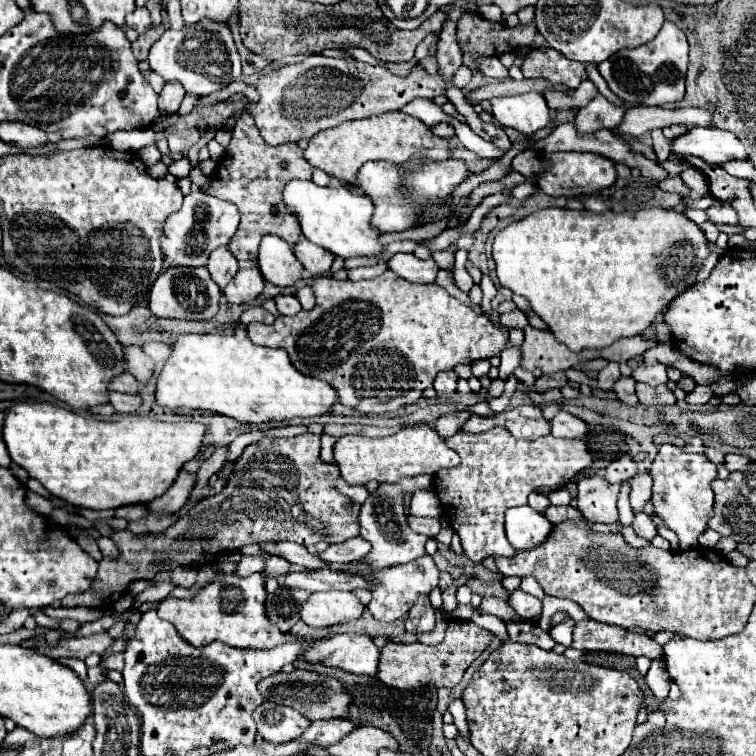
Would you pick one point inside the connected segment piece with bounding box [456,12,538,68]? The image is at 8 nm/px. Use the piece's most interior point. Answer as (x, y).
(476, 35)

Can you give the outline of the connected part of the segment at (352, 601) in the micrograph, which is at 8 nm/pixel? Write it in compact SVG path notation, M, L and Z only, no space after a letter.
M314 592L300 604L300 620L314 628L326 628L358 618L364 606L352 592Z

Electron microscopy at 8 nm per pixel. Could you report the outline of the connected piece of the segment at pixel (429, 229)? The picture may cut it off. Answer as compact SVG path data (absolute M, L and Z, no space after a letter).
M452 216L441 219L438 222L427 224L421 227L416 227L404 232L394 233L394 234L383 234L379 236L379 241L381 244L388 245L393 241L398 240L426 240L438 236L447 228L447 224Z

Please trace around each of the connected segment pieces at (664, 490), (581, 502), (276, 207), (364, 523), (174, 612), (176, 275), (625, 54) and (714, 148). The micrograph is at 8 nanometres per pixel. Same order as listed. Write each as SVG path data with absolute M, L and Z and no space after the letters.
M662 444L650 466L650 476L654 478L654 514L660 516L666 522L666 526L676 532L682 550L696 548L698 536L706 530L706 522L712 516L714 492L710 484L718 476L716 464L710 462L704 454L688 454L674 444Z
M596 472L590 478L582 478L578 482L578 510L590 522L614 524L618 520L616 498L620 492L620 484L610 484L602 478L602 472Z
M246 112L238 116L232 132L234 132L232 142L226 150L226 156L220 162L220 166L224 168L218 168L218 172L214 172L214 178L210 178L206 188L202 190L206 194L214 194L238 206L240 226L232 236L228 248L238 260L256 260L258 244L264 234L278 234L288 244L298 242L298 236L302 232L298 220L290 210L286 210L282 202L282 188L286 186L288 180L294 178L308 180L312 176L312 166L306 162L296 142L288 142L282 146L268 146L260 136L254 120Z
M420 474L416 478L402 478L394 484L380 484L376 492L372 492L366 502L360 508L360 536L372 544L372 552L366 556L370 564L378 568L412 562L420 556L424 556L424 544L426 536L420 536L408 528L406 514L404 514L404 492L406 486L432 486L432 476Z
M232 572L224 574L222 580L214 580L204 586L190 600L166 596L158 604L158 616L172 622L174 628L182 634L182 638L186 638L194 646L204 646L214 640L220 640L234 648L270 648L288 642L292 636L282 634L274 624L268 622L264 612L264 600L266 588L262 574L252 574L244 578Z
M172 266L164 270L152 290L150 290L150 310L158 318L184 318L184 320L208 320L218 312L220 302L220 288L210 278L204 266L188 268L188 266Z
M664 22L658 36L638 48L624 48L598 64L602 78L610 90L630 106L662 106L678 102L684 96L684 78L688 66L686 34L674 24Z
M690 128L682 138L672 142L672 152L698 156L712 166L722 166L732 160L748 160L742 140L720 128Z

